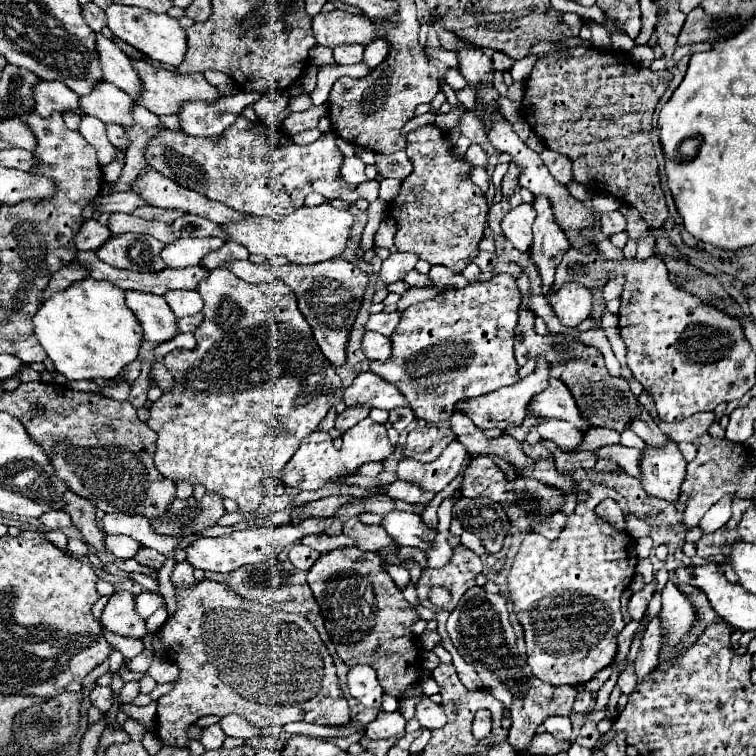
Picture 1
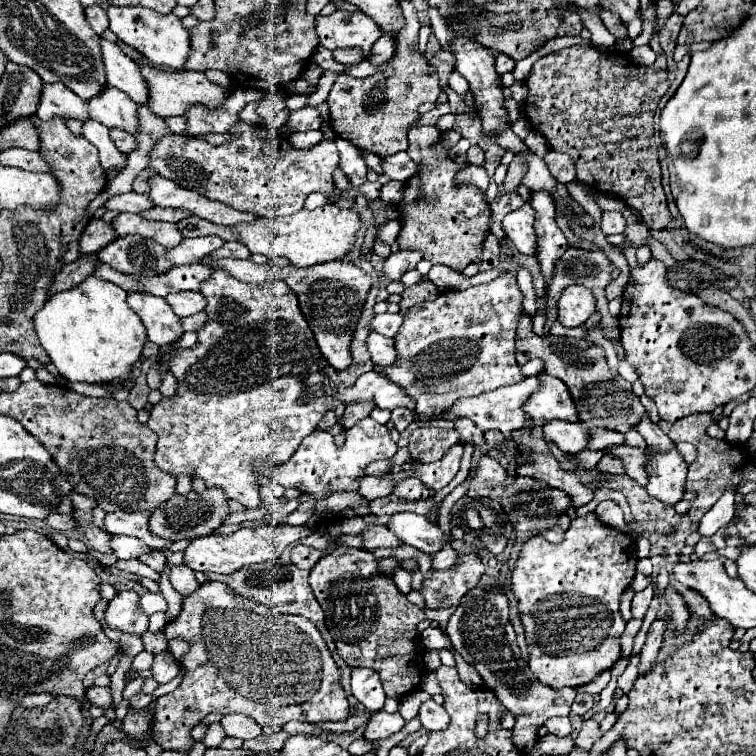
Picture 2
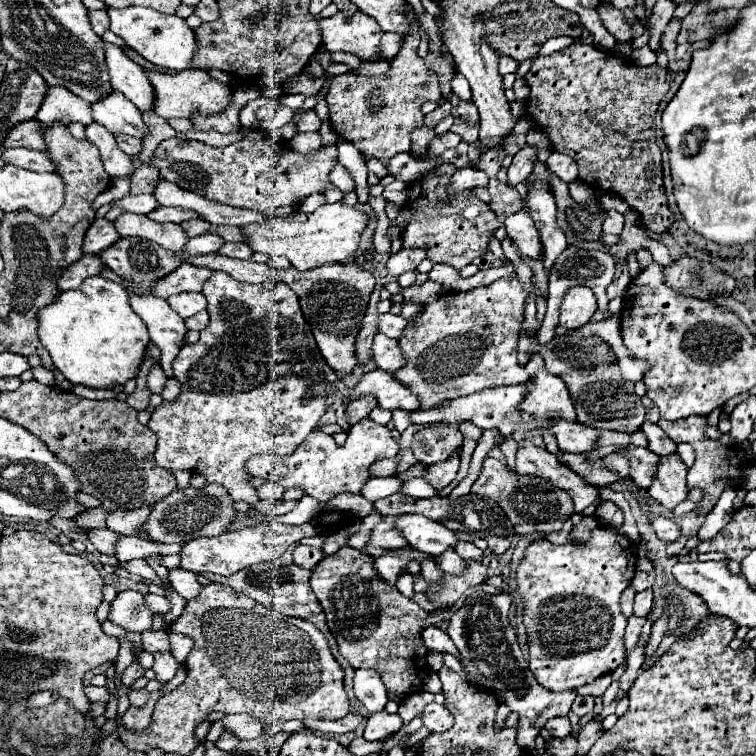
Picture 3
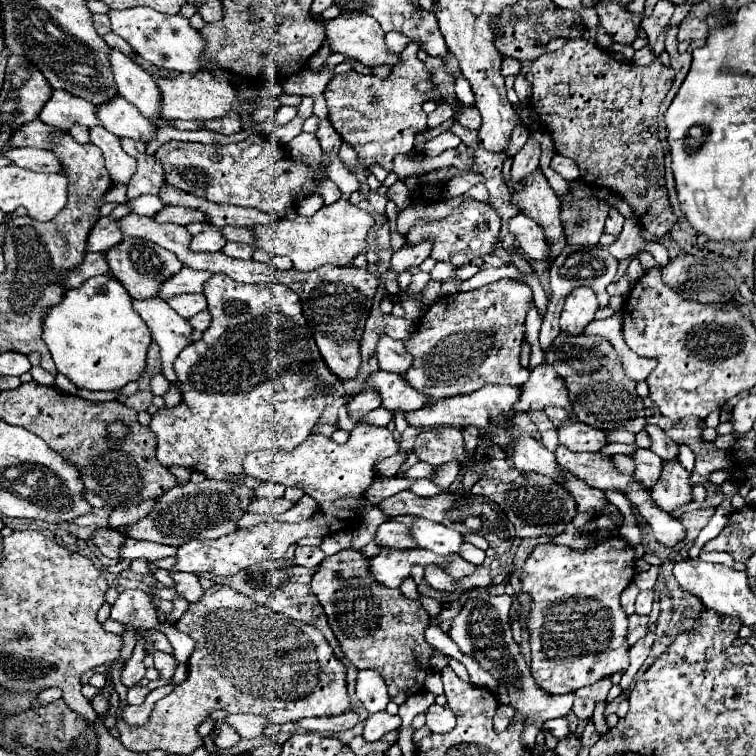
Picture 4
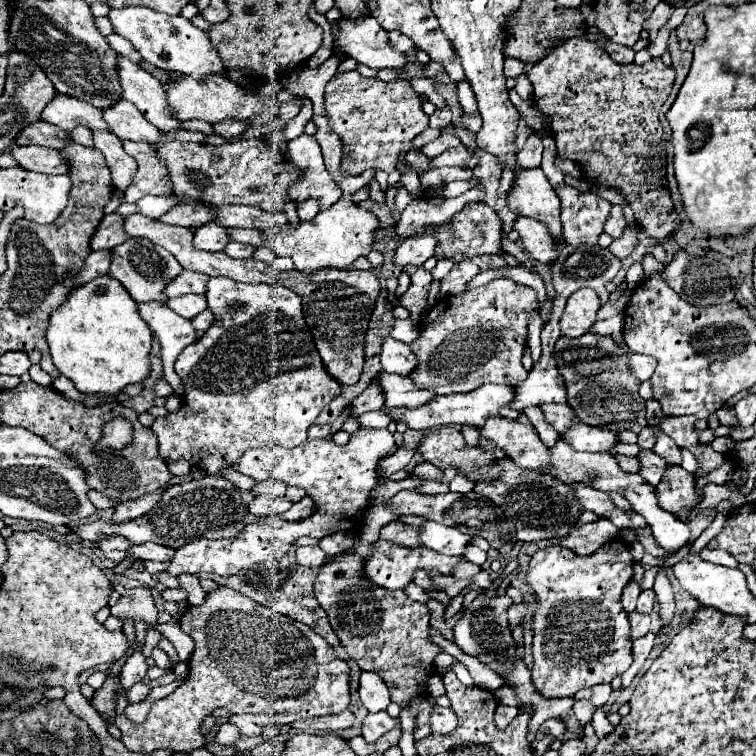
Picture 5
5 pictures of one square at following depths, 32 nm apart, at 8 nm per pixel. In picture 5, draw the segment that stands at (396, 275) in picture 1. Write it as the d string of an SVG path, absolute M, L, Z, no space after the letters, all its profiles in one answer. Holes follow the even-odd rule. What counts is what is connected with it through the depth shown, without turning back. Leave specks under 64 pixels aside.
M430 228L428 232L424 232L422 236L416 238L406 238L394 256L394 264L398 264L400 268L414 264L420 266L424 264L430 256L434 256L434 250L438 246L438 238L434 236L434 228Z

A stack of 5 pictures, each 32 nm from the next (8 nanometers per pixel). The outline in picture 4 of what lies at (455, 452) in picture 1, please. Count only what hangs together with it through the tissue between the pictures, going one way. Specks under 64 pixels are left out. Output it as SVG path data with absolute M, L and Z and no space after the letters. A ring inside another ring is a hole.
M444 464L444 468L436 468L436 476L432 478L432 482L436 482L438 486L450 486L458 472L460 468L456 468L456 464Z

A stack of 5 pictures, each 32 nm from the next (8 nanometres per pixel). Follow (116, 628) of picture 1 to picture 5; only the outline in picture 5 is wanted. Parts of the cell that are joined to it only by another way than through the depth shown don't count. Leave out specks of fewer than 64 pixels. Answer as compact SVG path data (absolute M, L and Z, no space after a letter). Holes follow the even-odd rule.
M132 588L128 594L120 598L120 602L112 608L112 616L118 618L142 618L150 626L156 624L156 602L150 588Z

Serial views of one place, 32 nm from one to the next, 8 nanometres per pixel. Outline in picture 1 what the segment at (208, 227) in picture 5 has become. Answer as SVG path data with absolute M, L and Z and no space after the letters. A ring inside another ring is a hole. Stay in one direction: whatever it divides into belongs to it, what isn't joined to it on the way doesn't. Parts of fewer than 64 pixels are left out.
M182 238L176 244L168 244L162 252L168 268L186 268L196 266L212 250L224 244L222 238Z

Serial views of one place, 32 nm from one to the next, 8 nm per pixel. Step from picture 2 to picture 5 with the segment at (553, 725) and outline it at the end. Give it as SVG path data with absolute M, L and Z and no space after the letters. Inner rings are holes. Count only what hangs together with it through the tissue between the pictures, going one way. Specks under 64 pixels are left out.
M548 719L540 726L542 734L551 734L555 737L560 737L567 730L566 723L559 719Z

